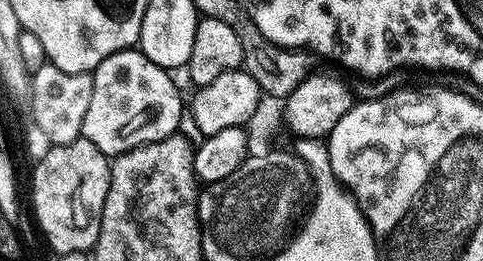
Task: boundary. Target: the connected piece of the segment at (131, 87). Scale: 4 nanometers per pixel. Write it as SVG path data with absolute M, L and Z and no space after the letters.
M139 49L116 51L111 57L107 57L92 72L93 88L91 89L91 105L87 109L87 117L83 117L82 136L95 149L99 149L104 155L116 157L130 151L133 147L142 147L145 143L154 143L160 139L166 139L168 135L178 134L181 123L181 95L173 84L173 79L168 70L155 65Z

